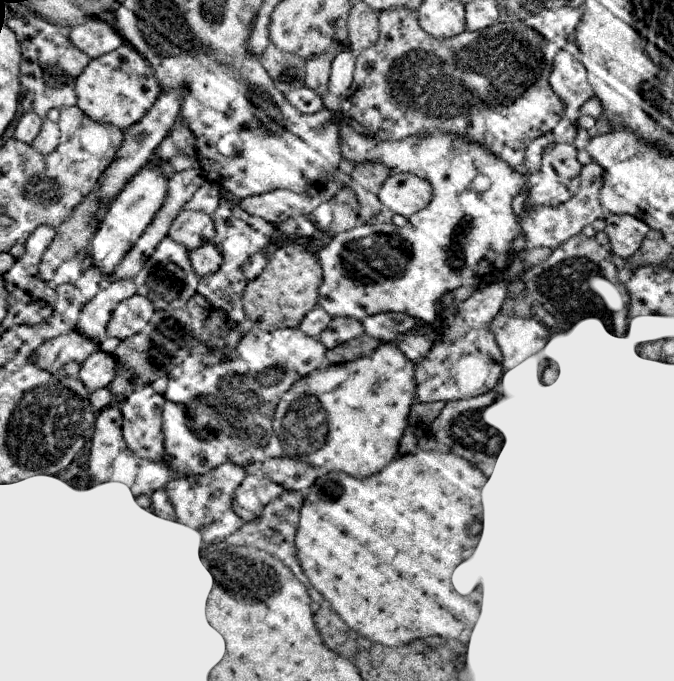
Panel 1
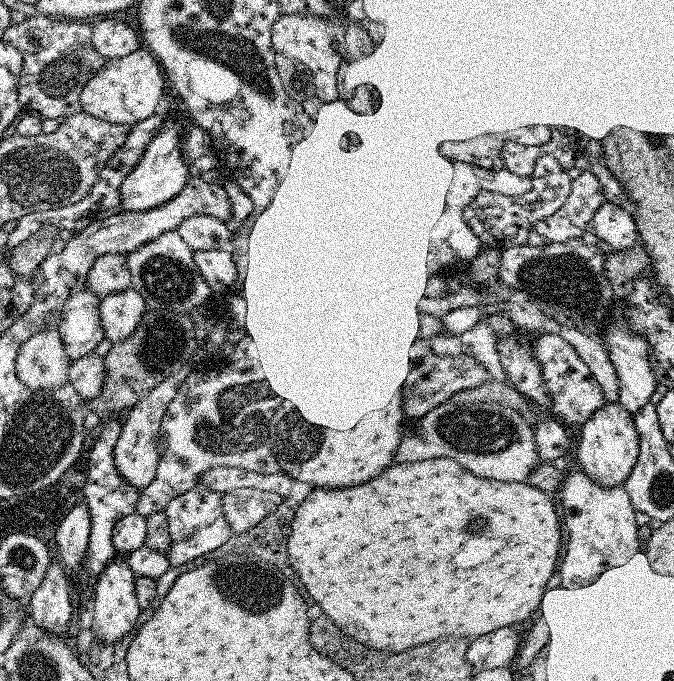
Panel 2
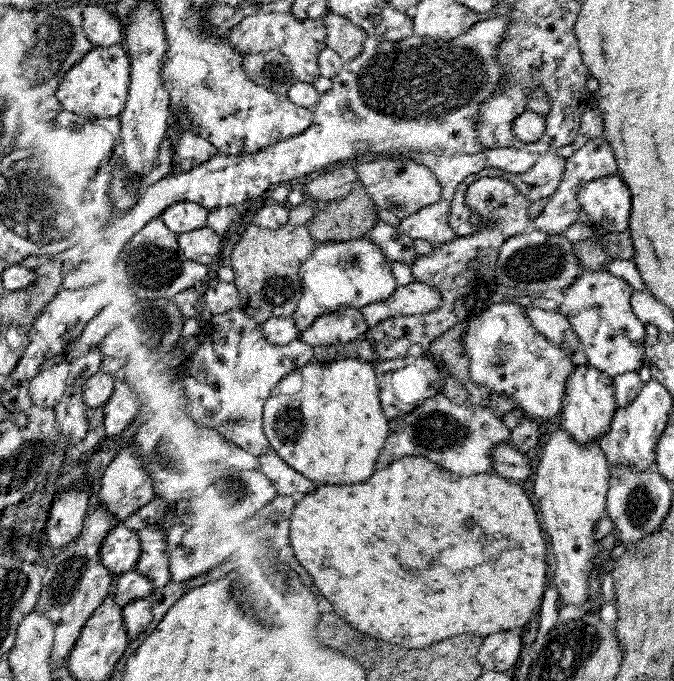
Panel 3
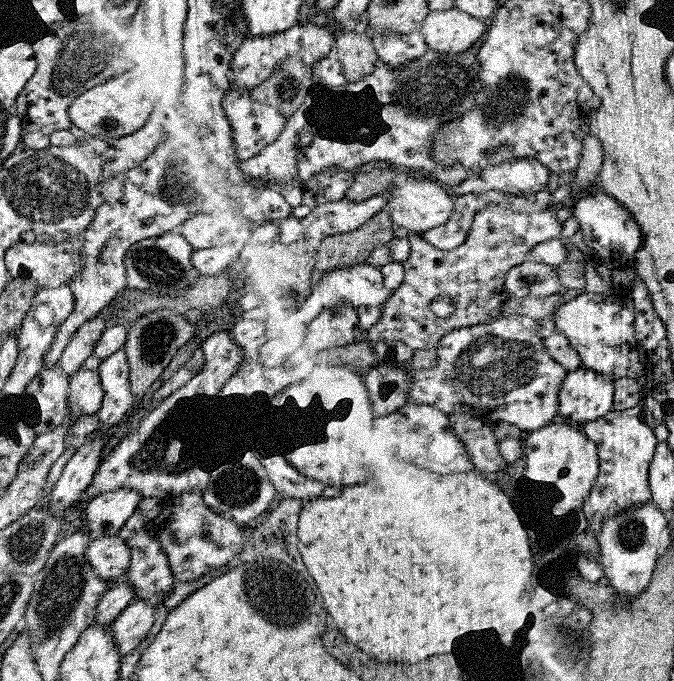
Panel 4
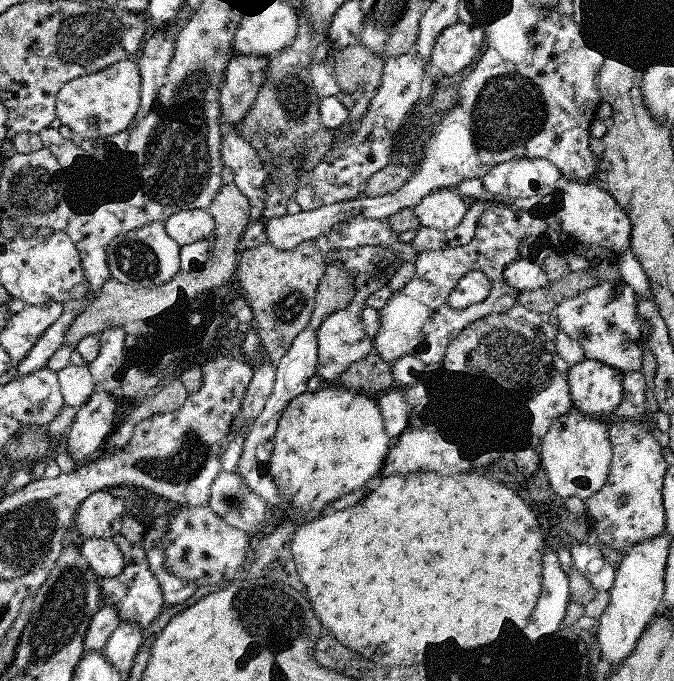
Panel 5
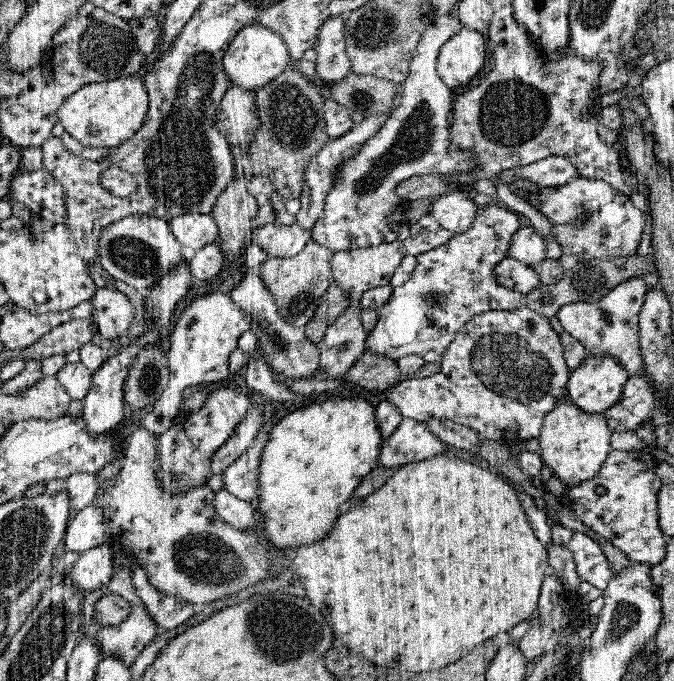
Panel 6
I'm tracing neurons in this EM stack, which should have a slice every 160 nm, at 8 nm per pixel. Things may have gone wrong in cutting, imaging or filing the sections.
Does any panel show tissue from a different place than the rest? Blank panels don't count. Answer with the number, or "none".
none

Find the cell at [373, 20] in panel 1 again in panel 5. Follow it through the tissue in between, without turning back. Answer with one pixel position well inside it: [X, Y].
[359, 71]

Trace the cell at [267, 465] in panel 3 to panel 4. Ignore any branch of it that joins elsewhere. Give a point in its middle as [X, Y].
[289, 482]

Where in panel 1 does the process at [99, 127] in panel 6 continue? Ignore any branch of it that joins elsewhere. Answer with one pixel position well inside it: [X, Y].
[119, 88]

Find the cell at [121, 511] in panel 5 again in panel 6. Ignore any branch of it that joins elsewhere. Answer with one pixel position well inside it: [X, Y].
[89, 529]

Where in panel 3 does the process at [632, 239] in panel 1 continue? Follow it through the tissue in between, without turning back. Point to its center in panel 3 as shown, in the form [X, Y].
[607, 202]

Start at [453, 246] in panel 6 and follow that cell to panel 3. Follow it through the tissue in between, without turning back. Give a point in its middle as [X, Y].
[463, 271]

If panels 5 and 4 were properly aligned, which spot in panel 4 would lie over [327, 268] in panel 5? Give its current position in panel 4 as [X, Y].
[321, 263]

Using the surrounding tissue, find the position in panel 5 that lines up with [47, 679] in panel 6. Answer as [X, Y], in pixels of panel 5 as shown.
[56, 671]

